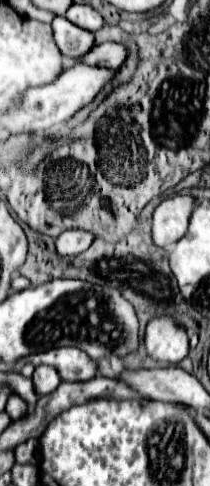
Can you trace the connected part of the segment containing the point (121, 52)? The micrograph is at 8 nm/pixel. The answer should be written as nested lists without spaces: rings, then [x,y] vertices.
[[[104,42],[100,46],[94,46],[86,56],[78,58],[78,60],[64,60],[64,70],[68,66],[74,66],[74,62],[80,62],[80,64],[90,64],[90,66],[98,66],[98,68],[112,68],[116,70],[126,58],[126,48],[122,44],[116,44],[116,42]]]

